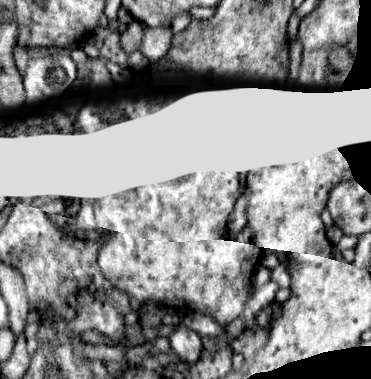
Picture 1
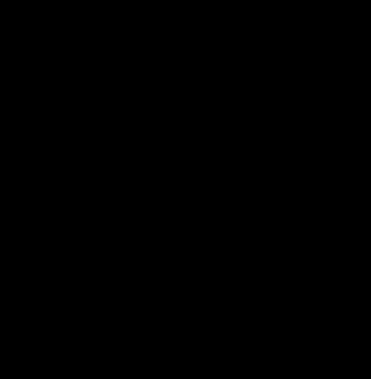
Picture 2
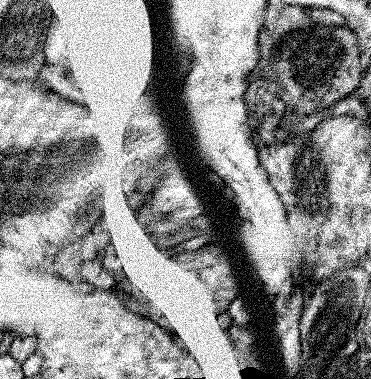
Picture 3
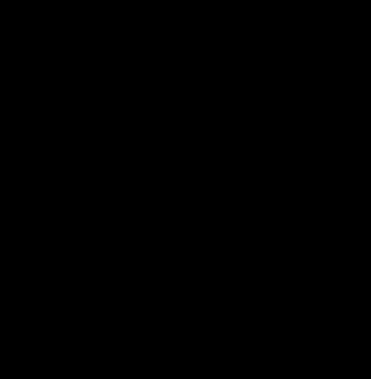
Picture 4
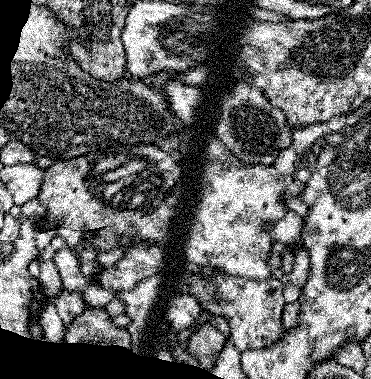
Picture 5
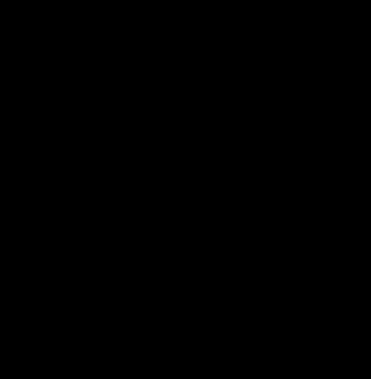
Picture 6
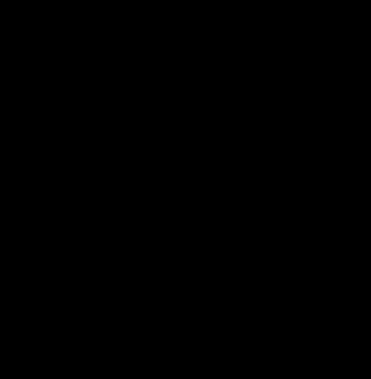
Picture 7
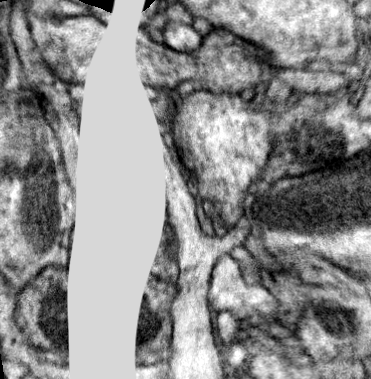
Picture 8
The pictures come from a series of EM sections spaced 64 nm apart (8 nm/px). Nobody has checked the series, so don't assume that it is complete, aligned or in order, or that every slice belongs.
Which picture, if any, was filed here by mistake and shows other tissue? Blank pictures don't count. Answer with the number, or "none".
none

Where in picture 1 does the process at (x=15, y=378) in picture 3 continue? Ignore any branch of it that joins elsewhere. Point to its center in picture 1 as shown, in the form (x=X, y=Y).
(x=14, y=369)

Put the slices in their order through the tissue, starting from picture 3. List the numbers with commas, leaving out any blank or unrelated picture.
3, 8, 5, 1

